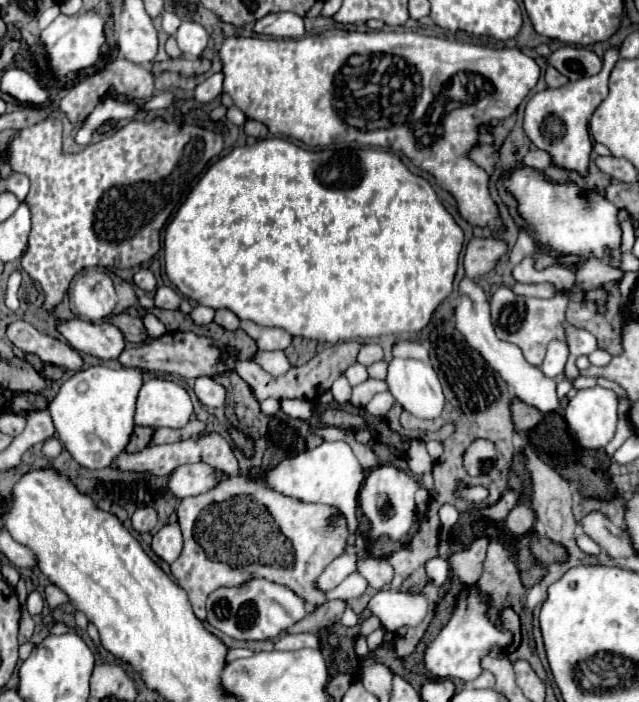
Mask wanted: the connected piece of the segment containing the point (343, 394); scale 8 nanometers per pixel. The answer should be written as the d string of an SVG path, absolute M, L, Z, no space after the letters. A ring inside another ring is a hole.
M340 376L340 378L338 378L334 384L332 384L330 392L332 392L332 396L334 396L334 400L336 400L336 402L344 404L344 402L348 402L348 400L350 400L350 392L352 392L352 386L348 384L348 380L346 380L344 376Z

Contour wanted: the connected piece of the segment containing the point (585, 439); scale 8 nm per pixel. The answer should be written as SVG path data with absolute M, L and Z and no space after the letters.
M596 384L594 388L586 388L586 390L578 390L576 396L568 402L566 408L566 422L570 426L570 430L576 434L578 442L584 448L604 448L616 434L616 422L618 422L618 396Z

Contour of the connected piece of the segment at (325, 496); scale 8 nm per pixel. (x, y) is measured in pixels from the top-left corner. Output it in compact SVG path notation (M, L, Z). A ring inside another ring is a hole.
M324 442L312 450L302 452L300 456L290 456L280 460L276 466L262 470L262 468L254 468L252 472L244 472L248 478L262 482L266 486L270 486L272 490L284 494L284 496L292 496L300 502L306 504L328 504L328 506L336 506L338 510L344 512L347 520L349 537L346 543L344 553L350 554L356 551L355 531L358 527L356 512L358 508L358 492L364 484L364 470L360 466L360 462L356 458L350 458L350 446L344 442Z

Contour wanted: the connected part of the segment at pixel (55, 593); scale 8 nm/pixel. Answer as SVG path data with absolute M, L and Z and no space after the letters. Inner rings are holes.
M52 584L44 588L44 600L50 606L50 610L56 610L62 602L68 602L68 598L56 586L52 586Z

